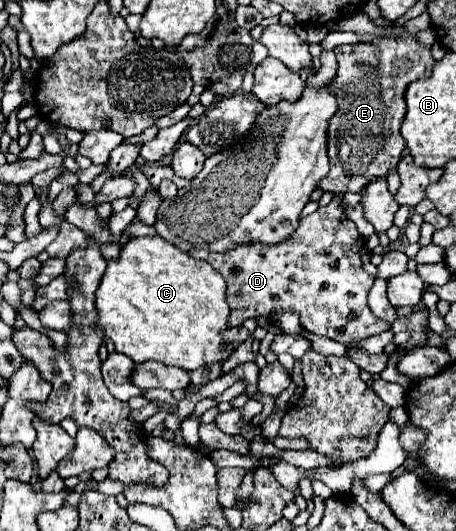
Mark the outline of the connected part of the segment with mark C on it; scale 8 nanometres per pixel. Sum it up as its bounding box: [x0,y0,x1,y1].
[95,236,231,370]

